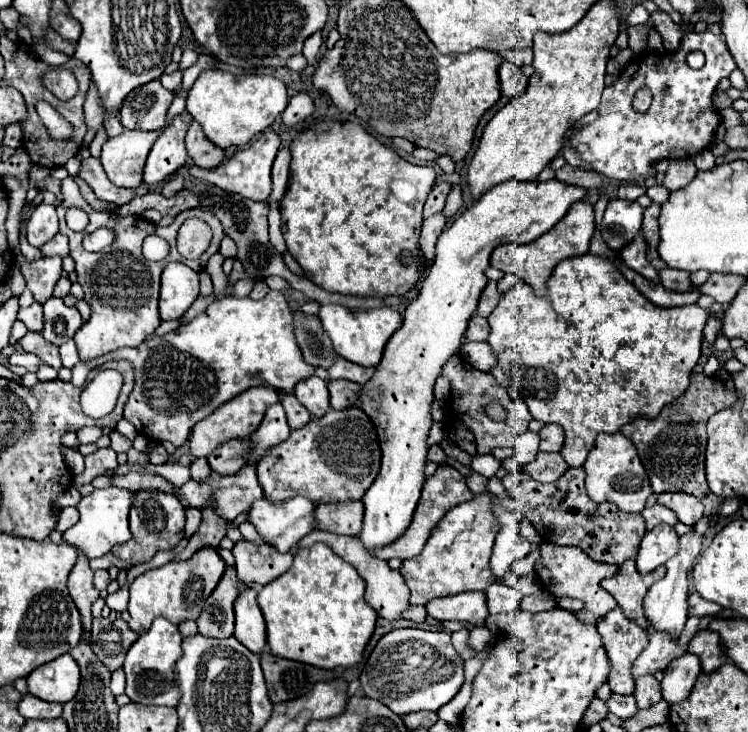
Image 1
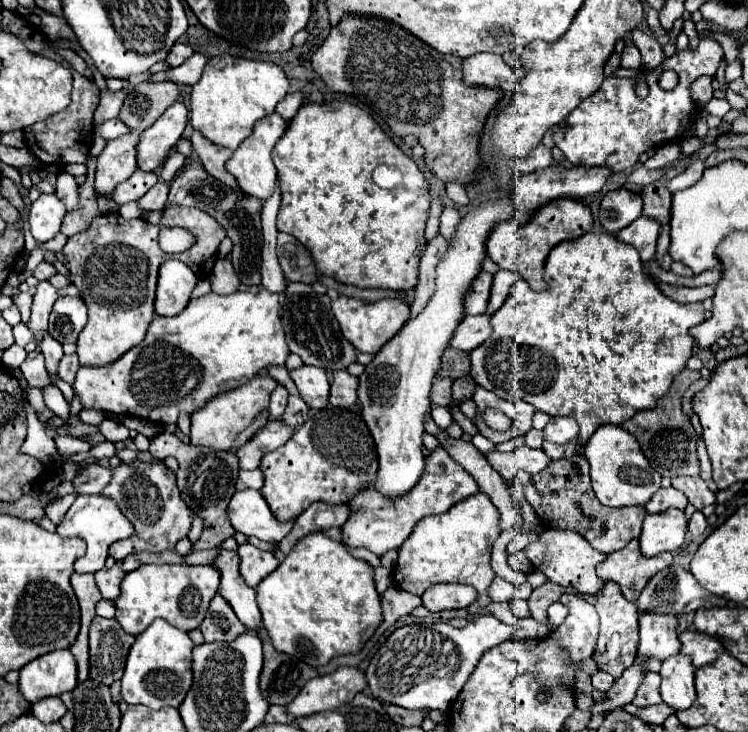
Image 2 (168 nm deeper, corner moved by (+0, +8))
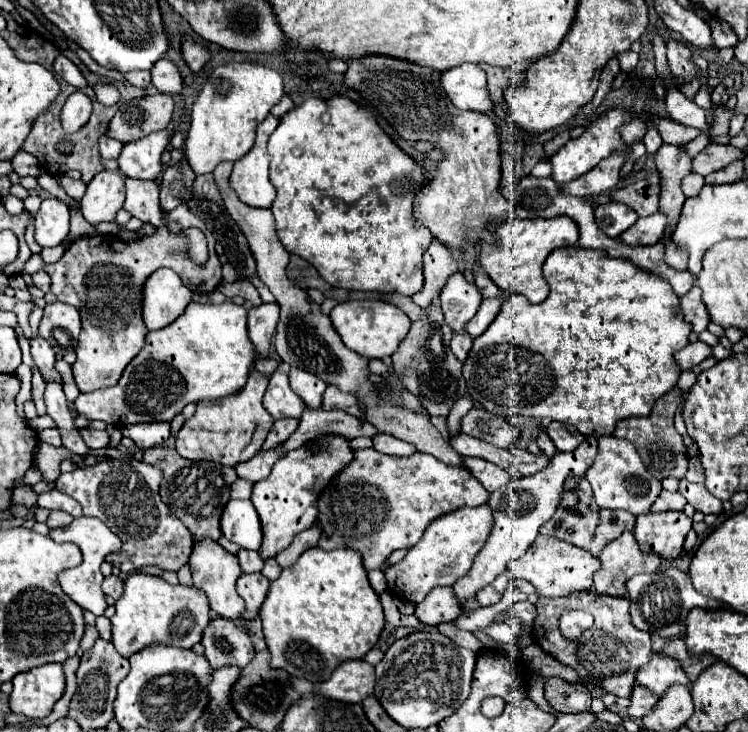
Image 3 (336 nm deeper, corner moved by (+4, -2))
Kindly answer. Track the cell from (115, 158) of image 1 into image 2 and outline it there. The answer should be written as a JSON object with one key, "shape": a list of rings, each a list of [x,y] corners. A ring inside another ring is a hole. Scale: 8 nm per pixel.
{"shape":[[[129,131],[113,141],[107,141],[105,149],[97,157],[97,195],[109,195],[121,181],[129,179],[137,171],[137,143],[137,131]]]}

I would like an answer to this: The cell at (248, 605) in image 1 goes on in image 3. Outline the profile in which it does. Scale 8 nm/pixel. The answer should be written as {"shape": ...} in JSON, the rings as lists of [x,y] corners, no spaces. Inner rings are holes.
{"shape":[[[201,539],[201,541],[195,541],[195,547],[193,547],[193,553],[191,553],[191,559],[189,559],[189,567],[191,567],[191,573],[193,573],[195,587],[201,589],[207,595],[209,607],[219,617],[237,619],[237,617],[243,615],[245,603],[243,603],[243,599],[239,597],[239,593],[235,589],[237,579],[243,575],[243,571],[239,567],[239,561],[237,561],[237,555],[227,553],[217,541]]]}

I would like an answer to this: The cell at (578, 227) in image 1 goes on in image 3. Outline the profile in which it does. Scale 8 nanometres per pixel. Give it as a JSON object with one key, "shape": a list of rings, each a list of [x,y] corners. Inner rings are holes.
{"shape":[[[557,217],[557,219],[507,219],[503,225],[495,229],[501,237],[501,247],[493,247],[489,243],[481,243],[479,261],[483,271],[491,277],[491,281],[507,291],[507,293],[521,293],[531,303],[541,303],[549,295],[549,285],[543,279],[541,267],[547,255],[553,249],[575,245],[579,239],[579,231],[573,219]]]}

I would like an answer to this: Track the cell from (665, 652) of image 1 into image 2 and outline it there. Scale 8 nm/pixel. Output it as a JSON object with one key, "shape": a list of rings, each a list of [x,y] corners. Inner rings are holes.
{"shape":[[[639,655],[635,659],[635,663],[623,673],[623,677],[615,681],[613,689],[607,693],[607,701],[599,703],[599,705],[593,705],[591,713],[597,715],[601,711],[611,711],[611,709],[617,709],[621,705],[631,703],[639,685],[641,685],[641,681],[643,681],[643,677],[645,677],[645,673],[647,673],[647,661],[649,661],[649,657]]]}

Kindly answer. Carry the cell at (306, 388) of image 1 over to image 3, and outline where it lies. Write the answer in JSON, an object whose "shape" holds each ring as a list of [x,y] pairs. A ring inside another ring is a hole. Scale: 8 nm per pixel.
{"shape":[[[291,369],[289,383],[291,383],[291,389],[307,403],[309,409],[321,407],[321,397],[323,397],[327,385],[319,377],[315,377],[313,373],[303,371],[303,369]]]}

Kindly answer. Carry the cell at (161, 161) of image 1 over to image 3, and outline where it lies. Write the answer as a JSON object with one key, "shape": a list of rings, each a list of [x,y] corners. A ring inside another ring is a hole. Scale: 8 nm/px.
{"shape":[[[157,131],[147,139],[123,145],[119,155],[119,171],[131,179],[157,179],[161,173],[161,153],[167,149],[167,131]]]}

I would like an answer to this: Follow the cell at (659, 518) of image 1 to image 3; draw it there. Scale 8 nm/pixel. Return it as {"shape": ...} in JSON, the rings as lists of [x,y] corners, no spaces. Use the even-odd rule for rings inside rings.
{"shape":[[[661,491],[657,501],[653,503],[653,511],[683,511],[687,505],[687,499],[681,493],[671,493],[671,491]]]}

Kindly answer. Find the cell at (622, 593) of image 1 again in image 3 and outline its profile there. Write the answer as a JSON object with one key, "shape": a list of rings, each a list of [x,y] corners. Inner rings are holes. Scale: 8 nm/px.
{"shape":[[[625,531],[621,537],[613,539],[599,555],[601,569],[595,573],[593,589],[599,595],[625,597],[625,583],[637,573],[657,571],[661,557],[657,553],[645,553],[639,549],[635,537]]]}

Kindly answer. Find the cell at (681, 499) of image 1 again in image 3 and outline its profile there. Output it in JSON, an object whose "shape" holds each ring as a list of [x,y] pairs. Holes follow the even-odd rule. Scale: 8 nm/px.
{"shape":[[[683,479],[679,483],[679,493],[685,495],[685,499],[701,513],[721,513],[723,505],[717,497],[713,497],[701,483],[691,483]]]}

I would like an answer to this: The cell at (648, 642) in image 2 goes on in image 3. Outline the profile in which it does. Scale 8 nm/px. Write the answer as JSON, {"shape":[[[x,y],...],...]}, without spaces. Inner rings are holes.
{"shape":[[[651,653],[651,659],[645,667],[641,667],[641,671],[637,673],[637,683],[647,687],[653,695],[663,697],[667,693],[667,689],[675,683],[679,685],[691,685],[691,681],[687,679],[687,675],[681,671],[681,665],[675,659],[665,659],[659,653]]]}

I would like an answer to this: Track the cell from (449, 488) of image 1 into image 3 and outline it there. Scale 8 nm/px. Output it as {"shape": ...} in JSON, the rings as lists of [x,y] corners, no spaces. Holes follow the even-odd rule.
{"shape":[[[353,449],[353,463],[341,469],[317,499],[319,515],[315,525],[321,527],[319,547],[325,551],[331,551],[335,547],[355,549],[361,553],[367,571],[377,569],[395,549],[413,547],[421,539],[427,525],[439,515],[463,505],[483,505],[489,501],[489,495],[491,493],[469,473],[469,469],[445,465],[433,455],[413,453],[411,457],[389,457],[377,453],[375,449]]]}

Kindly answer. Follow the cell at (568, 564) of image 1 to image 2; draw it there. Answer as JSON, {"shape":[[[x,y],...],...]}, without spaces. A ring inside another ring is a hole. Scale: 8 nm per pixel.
{"shape":[[[547,529],[541,533],[539,541],[525,547],[525,555],[549,581],[553,581],[557,585],[575,587],[579,593],[587,593],[587,595],[597,595],[605,585],[595,575],[595,567],[597,567],[597,563],[605,561],[607,555],[595,551],[579,533]]]}

